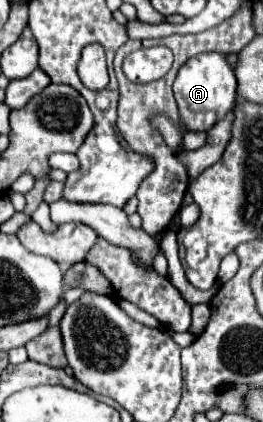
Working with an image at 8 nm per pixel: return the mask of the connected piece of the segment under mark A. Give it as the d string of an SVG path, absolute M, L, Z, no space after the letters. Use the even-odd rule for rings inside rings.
M202 53L194 59L188 59L174 81L174 97L180 109L182 123L192 129L210 129L216 121L220 121L236 103L236 77L232 65L228 63L226 55L222 53Z

